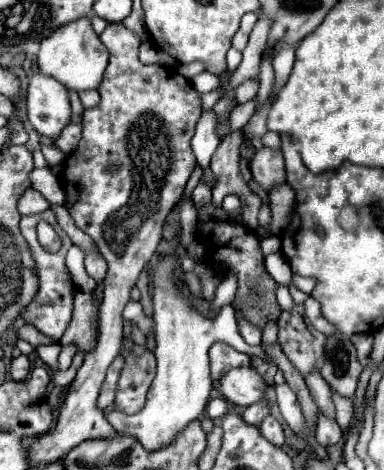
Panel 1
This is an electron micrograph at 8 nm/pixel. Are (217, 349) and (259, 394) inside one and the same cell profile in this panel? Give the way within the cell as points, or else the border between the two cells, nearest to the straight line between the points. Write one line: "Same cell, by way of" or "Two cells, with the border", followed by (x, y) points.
Two cells, with the border (216, 387), (217, 385), (219, 385), (220, 380), (225, 376), (225, 373), (230, 372), (230, 370), (233, 370), (234, 368), (247, 368), (253, 365)

